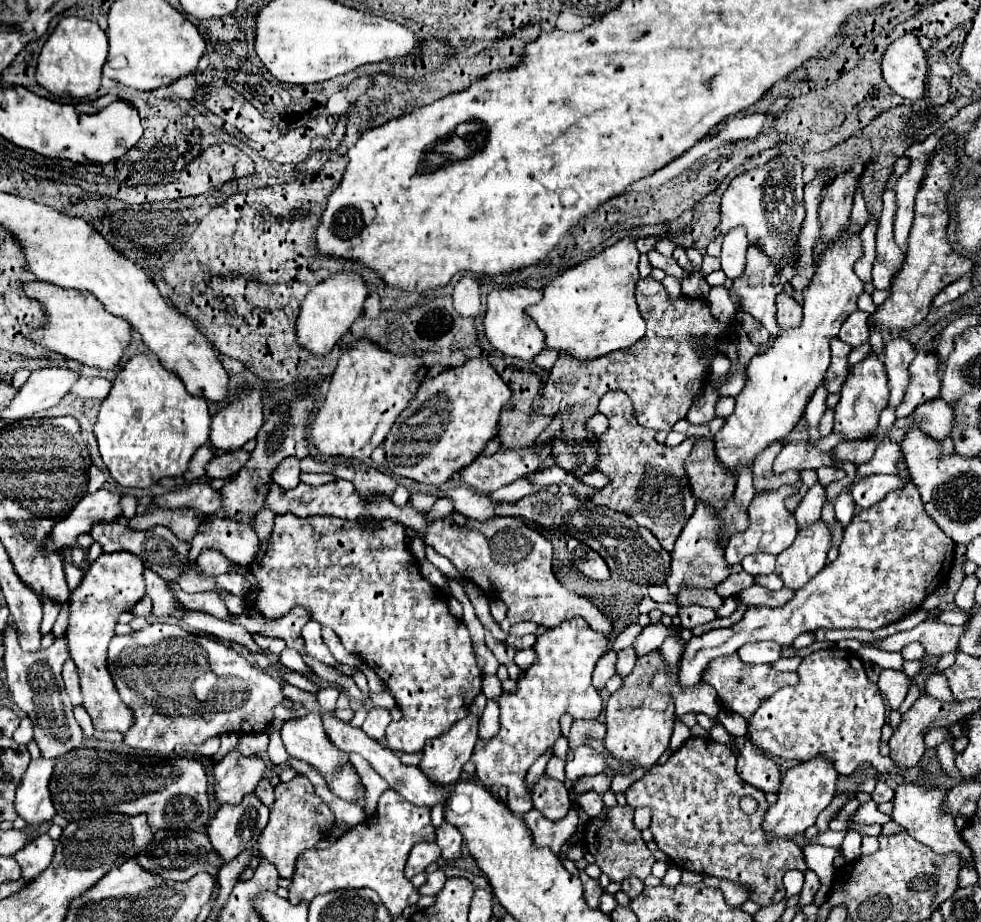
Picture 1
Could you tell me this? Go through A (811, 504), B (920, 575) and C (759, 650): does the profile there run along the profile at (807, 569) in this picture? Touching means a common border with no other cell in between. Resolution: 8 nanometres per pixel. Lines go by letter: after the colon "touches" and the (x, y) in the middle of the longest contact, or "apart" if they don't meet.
A: touches (810, 523)
B: touches (812, 577)
C: apart

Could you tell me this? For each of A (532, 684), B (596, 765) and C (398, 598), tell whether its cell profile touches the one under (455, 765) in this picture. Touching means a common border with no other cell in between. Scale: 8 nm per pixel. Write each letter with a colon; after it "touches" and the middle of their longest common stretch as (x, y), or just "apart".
A: touches (474, 749)
B: apart
C: touches (445, 730)

